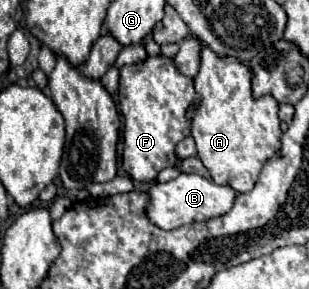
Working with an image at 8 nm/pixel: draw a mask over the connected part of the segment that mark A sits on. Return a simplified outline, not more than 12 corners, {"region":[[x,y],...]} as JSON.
{"region":[[200,48],[190,106],[216,184],[250,192],[280,148],[274,96],[250,66]]}

